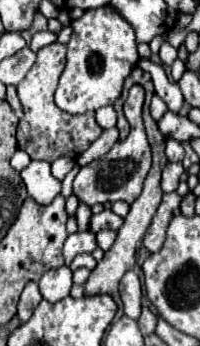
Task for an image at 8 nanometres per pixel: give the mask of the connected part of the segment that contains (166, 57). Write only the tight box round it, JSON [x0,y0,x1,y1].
[160,41,176,65]

